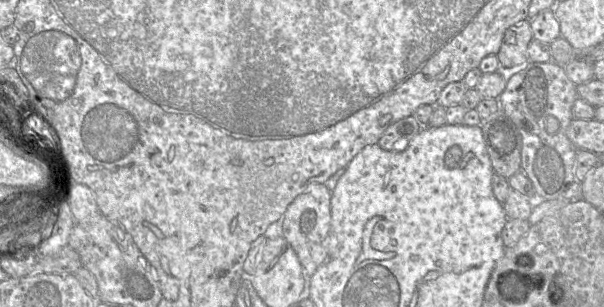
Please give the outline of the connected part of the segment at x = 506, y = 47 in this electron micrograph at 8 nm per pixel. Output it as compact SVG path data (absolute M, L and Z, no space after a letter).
M530 20L509 27L496 54L500 65L510 68L528 63L527 50L533 40Z

